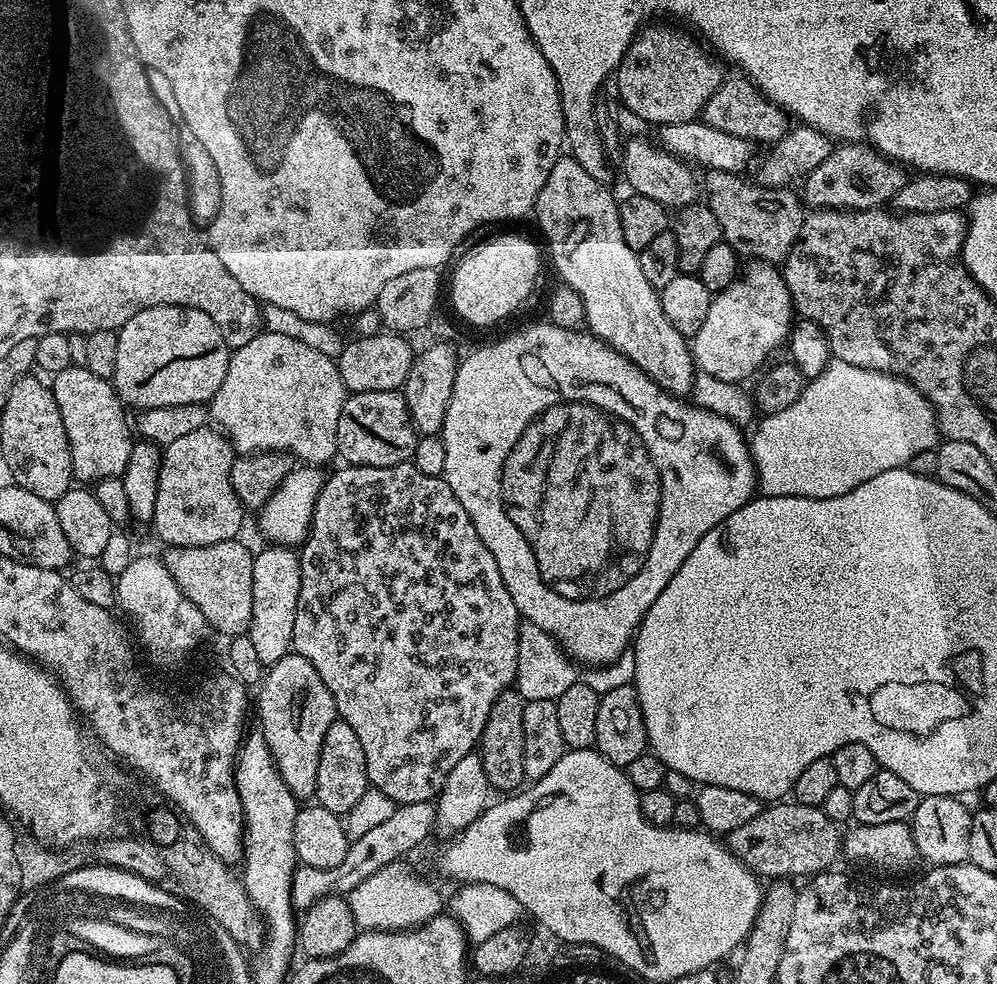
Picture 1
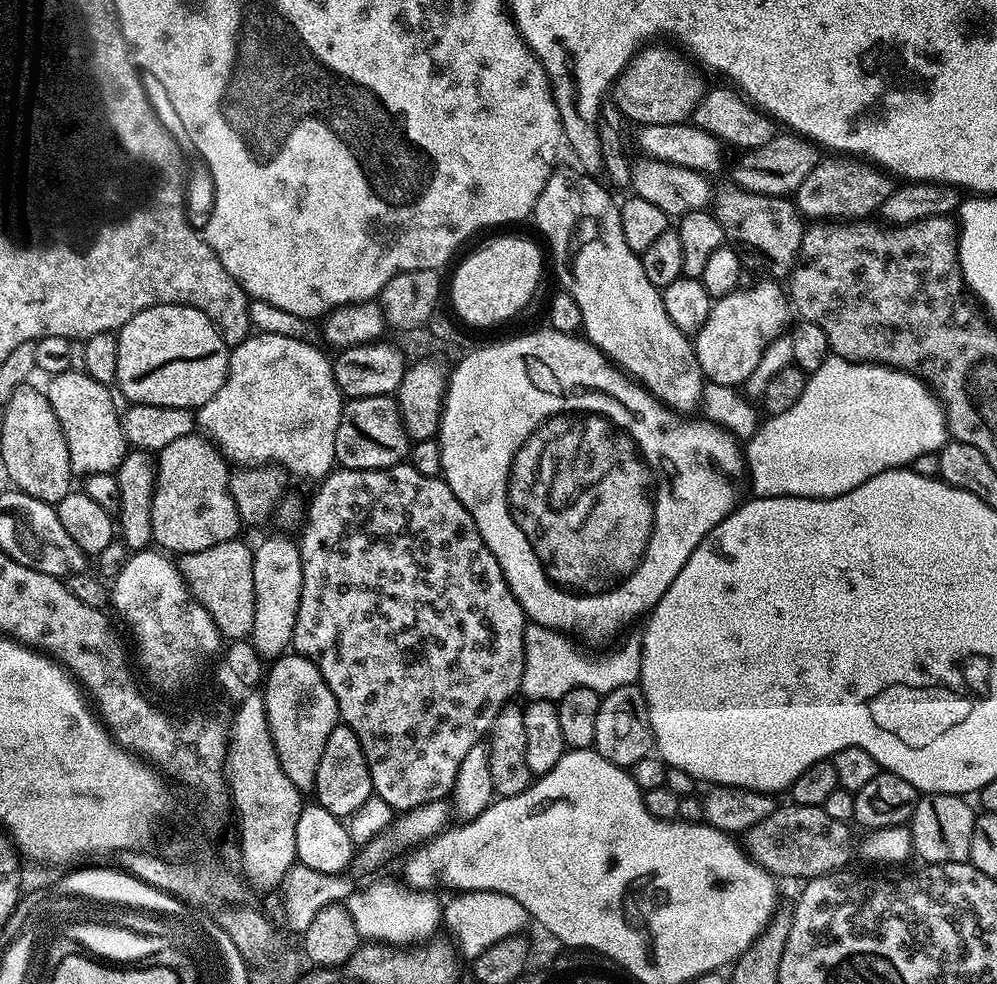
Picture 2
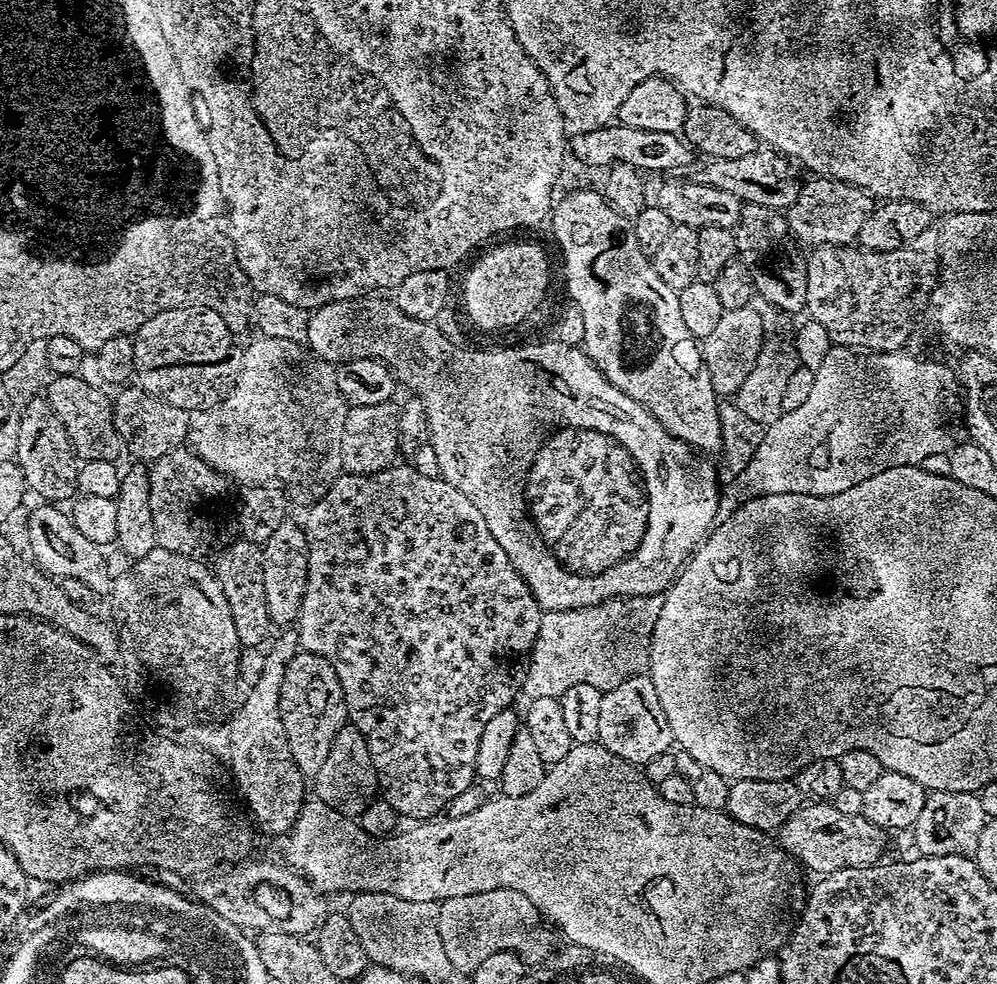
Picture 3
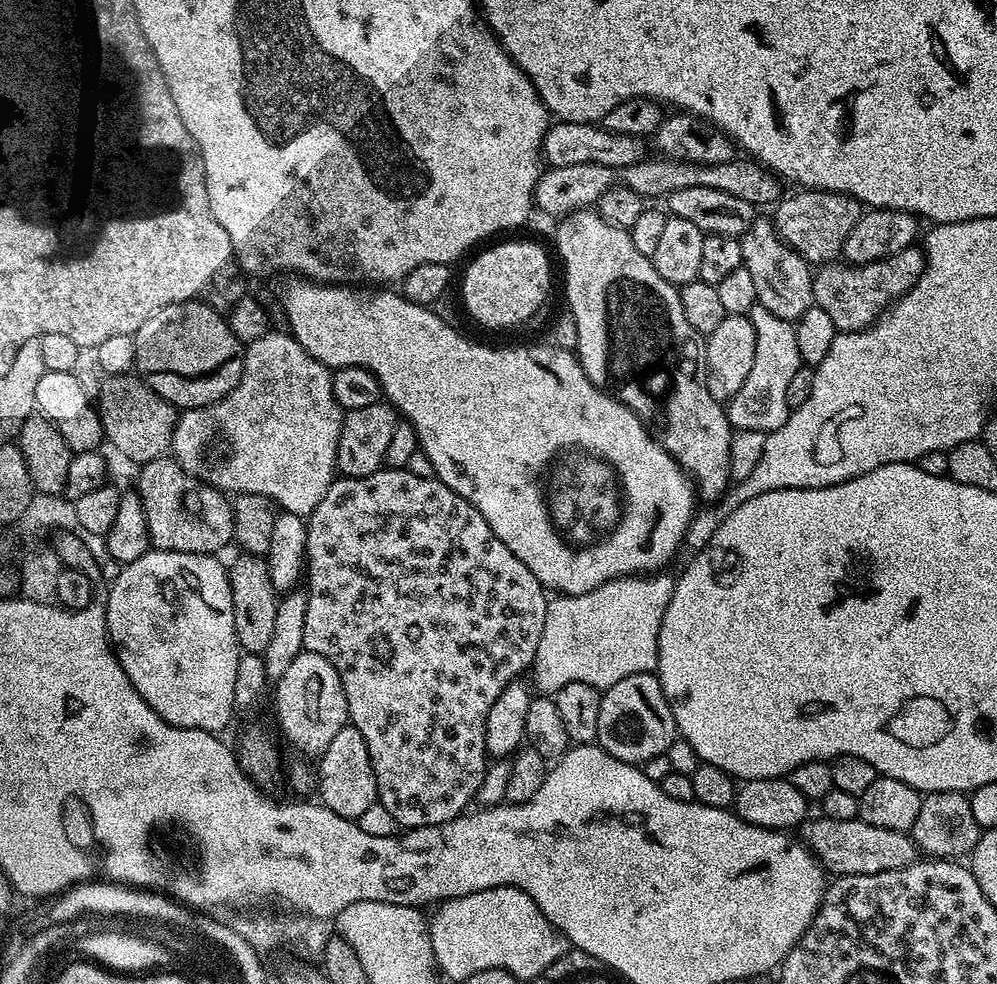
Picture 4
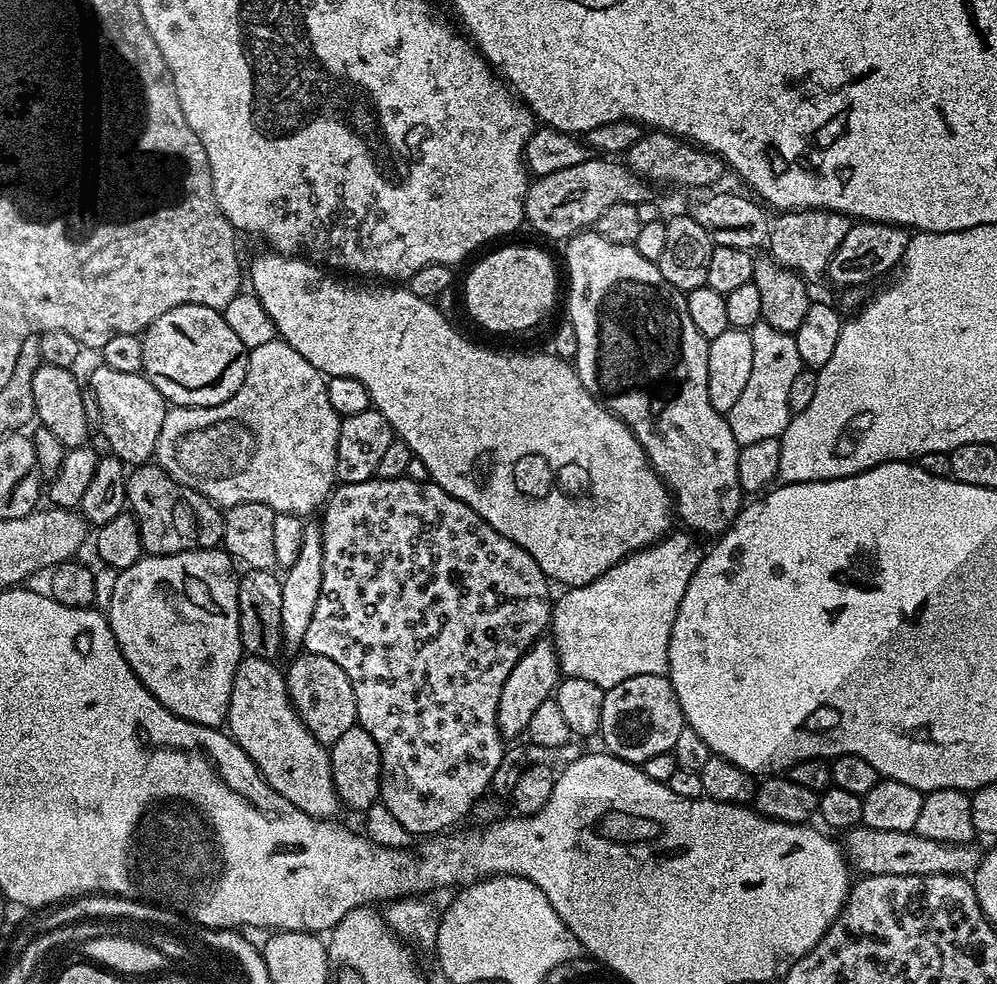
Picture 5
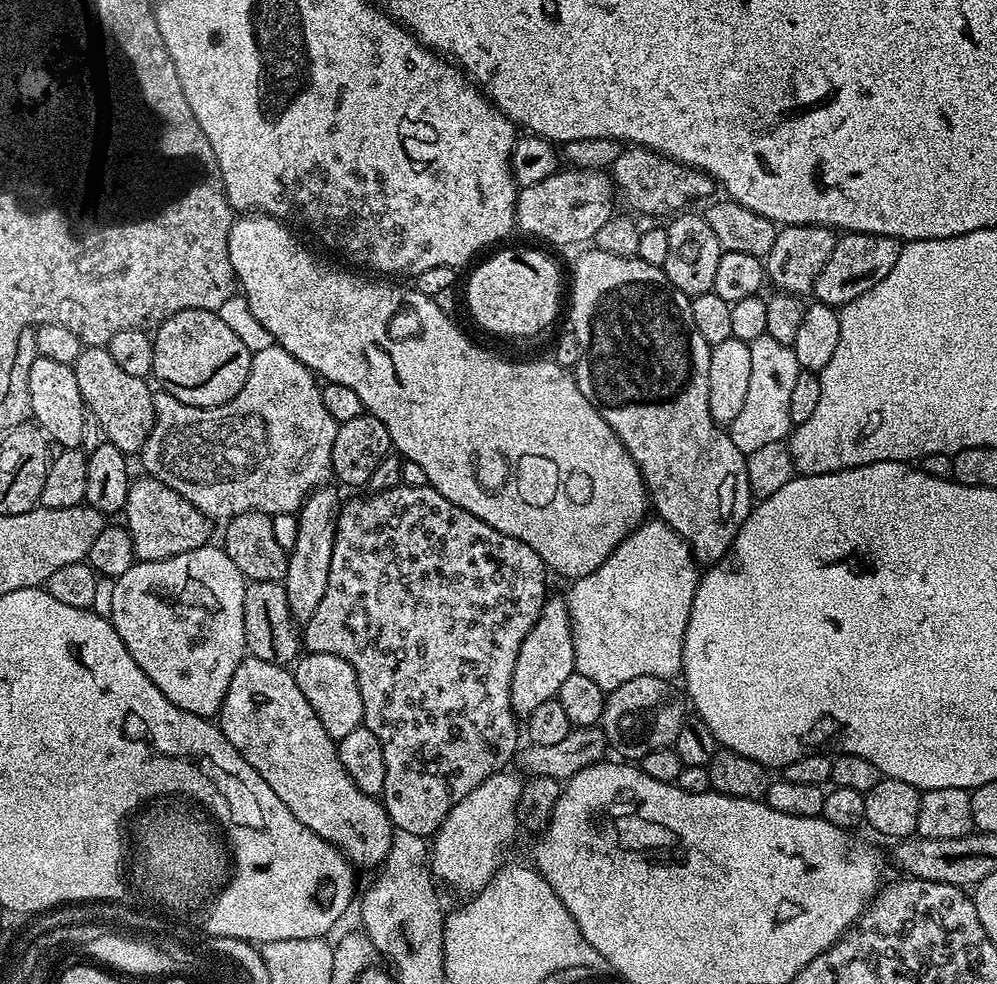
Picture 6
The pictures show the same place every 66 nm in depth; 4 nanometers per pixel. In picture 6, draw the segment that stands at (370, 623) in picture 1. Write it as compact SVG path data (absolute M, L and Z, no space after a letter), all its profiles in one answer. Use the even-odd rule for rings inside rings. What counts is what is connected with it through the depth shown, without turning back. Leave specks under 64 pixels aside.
M403 482L390 490L372 492L361 500L345 499L340 505L336 533L334 534L334 554L330 554L330 578L326 582L326 594L322 594L322 603L314 610L314 618L302 628L302 644L308 652L334 654L350 666L354 666L354 674L358 678L358 686L362 694L362 710L364 711L363 727L369 728L382 742L382 758L386 758L386 782L382 793L382 803L392 820L393 829L401 828L410 834L431 837L442 826L442 822L486 778L494 773L507 769L513 763L513 756L522 744L522 728L518 723L516 711L510 702L510 678L514 678L514 662L518 662L518 650L530 634L534 622L542 614L542 606L549 599L548 576L542 558L526 546L526 542L518 542L518 538L510 538L494 526L482 522L482 518L474 518L470 510L462 510L462 506L454 506L450 498L438 494L431 486L406 486Z

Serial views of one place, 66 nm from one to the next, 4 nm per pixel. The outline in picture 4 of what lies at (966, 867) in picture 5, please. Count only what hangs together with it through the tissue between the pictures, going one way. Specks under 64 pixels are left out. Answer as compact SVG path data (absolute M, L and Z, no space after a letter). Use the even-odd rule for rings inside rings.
M821 815L820 820L809 819L803 825L803 843L820 861L825 873L833 877L858 874L882 874L886 870L898 870L918 860L918 849L911 835L898 830L882 830L882 826L870 826L862 819L838 822Z

